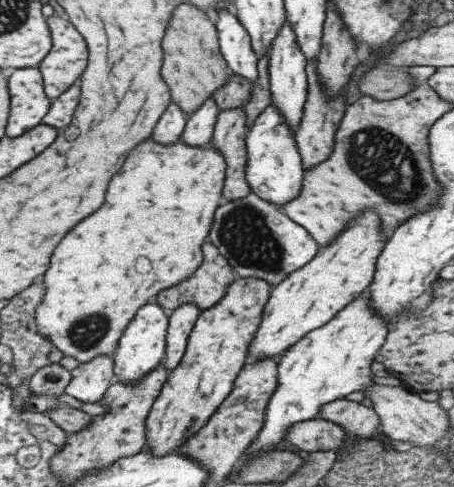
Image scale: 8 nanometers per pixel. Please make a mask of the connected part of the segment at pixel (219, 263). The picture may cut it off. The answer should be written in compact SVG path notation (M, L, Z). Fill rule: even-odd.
M210 242L202 243L201 252L202 261L200 261L200 265L196 267L196 271L194 271L190 277L186 277L184 281L180 281L180 285L176 285L176 289L162 291L162 293L156 297L156 303L162 307L162 311L166 314L166 318L180 307L180 305L186 303L192 303L194 308L197 308L199 312L209 309L214 303L218 303L218 301L224 297L228 285L236 278L226 258L222 257Z

